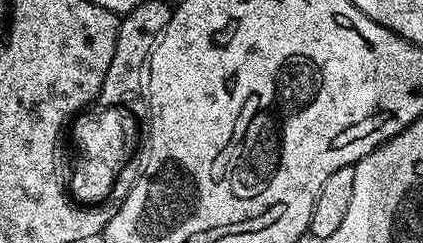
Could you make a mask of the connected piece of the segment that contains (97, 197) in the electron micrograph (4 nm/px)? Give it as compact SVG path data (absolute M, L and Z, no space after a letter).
M113 106L106 111L107 114L100 120L99 126L95 122L83 122L79 126L79 147L75 150L75 167L69 170L69 193L76 203L85 206L98 206L108 201L107 197L115 190L115 181L119 178L119 173L127 166L127 161L131 158L131 145L135 142L135 134L130 130L130 113L125 112L122 106Z

